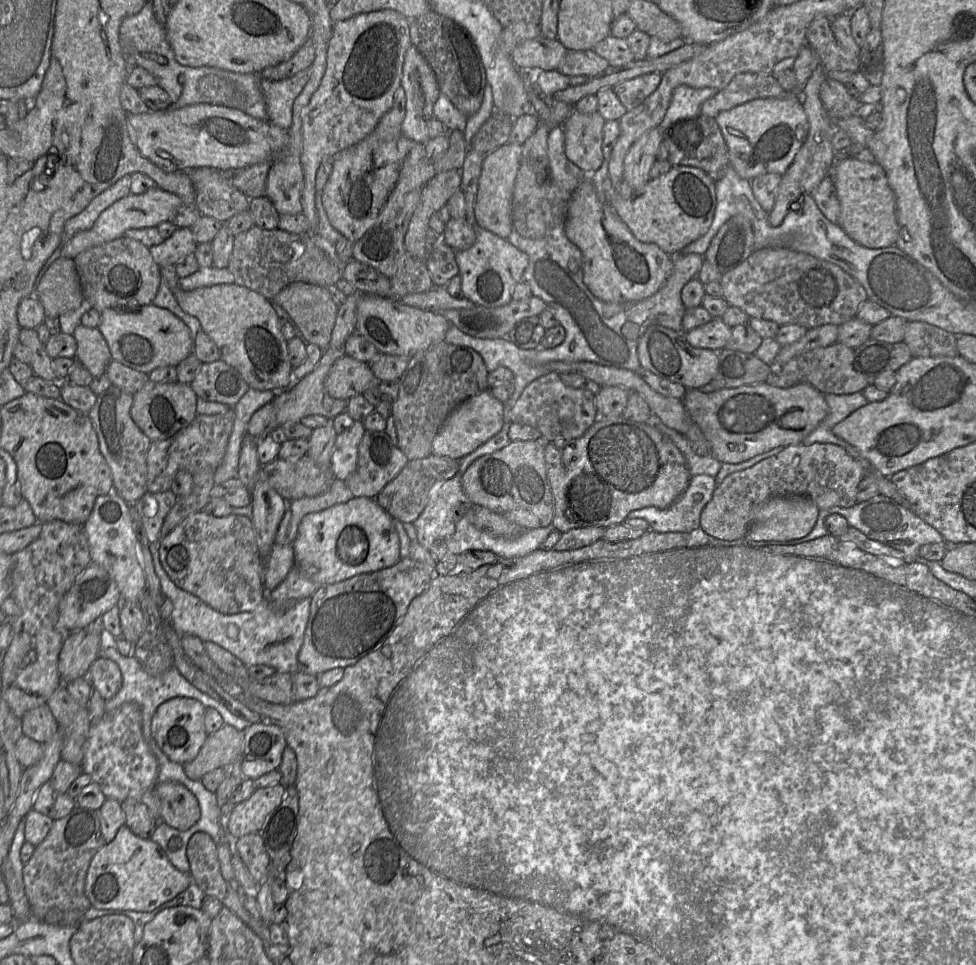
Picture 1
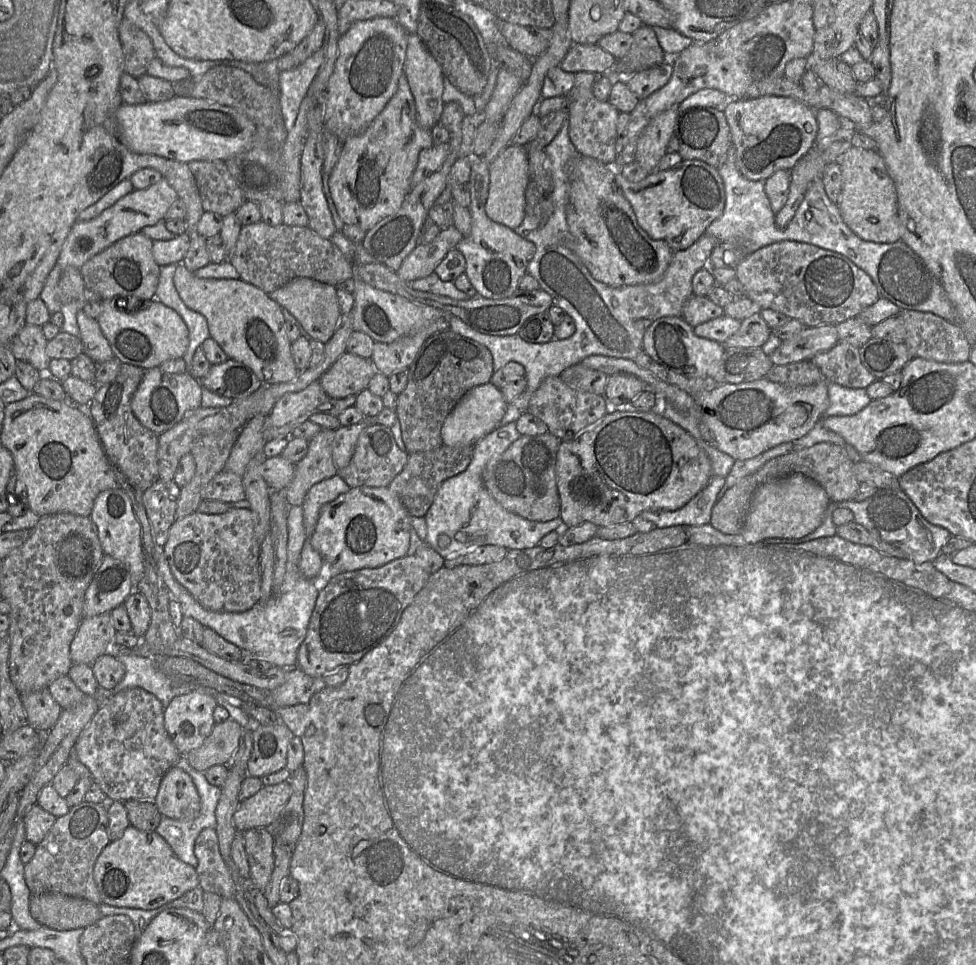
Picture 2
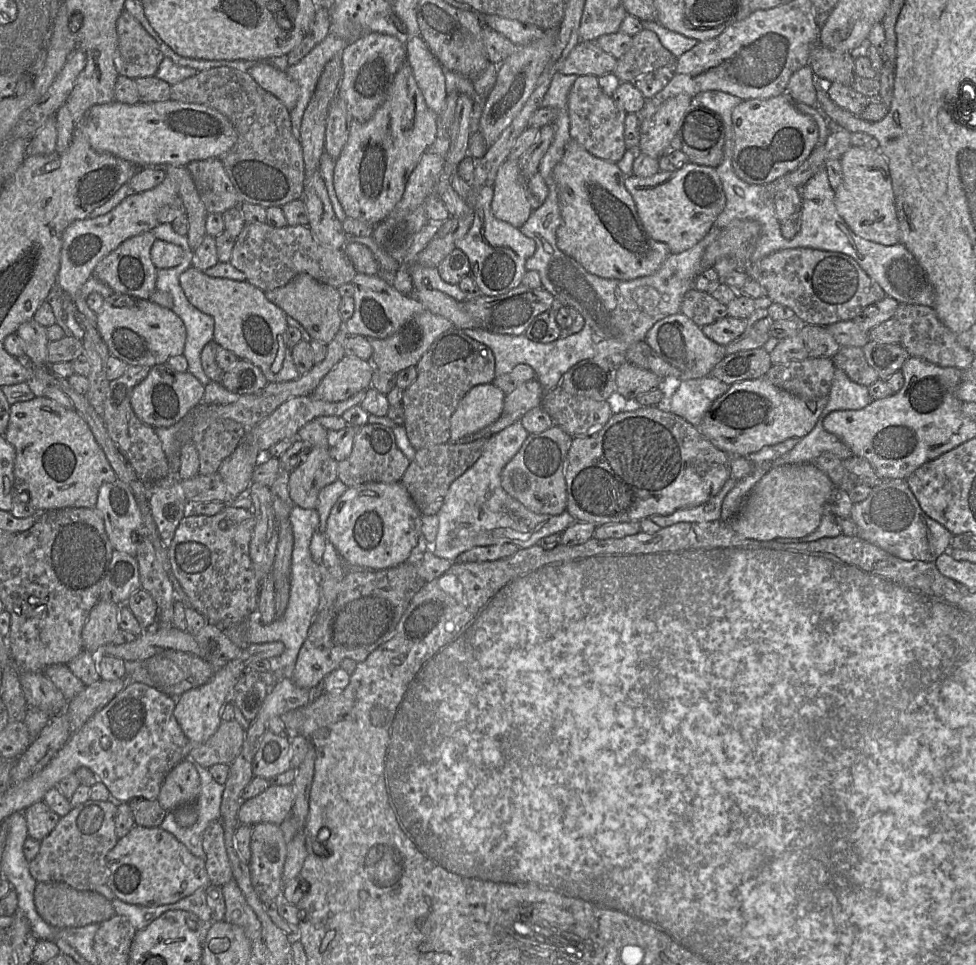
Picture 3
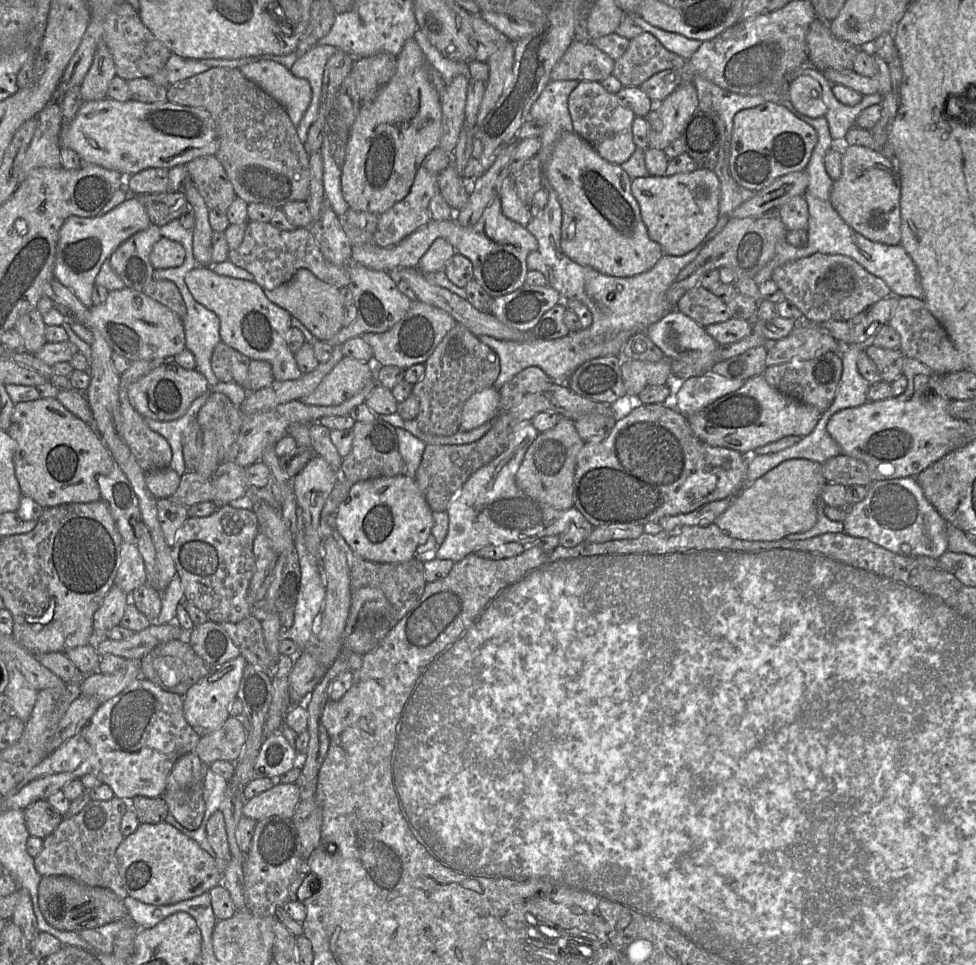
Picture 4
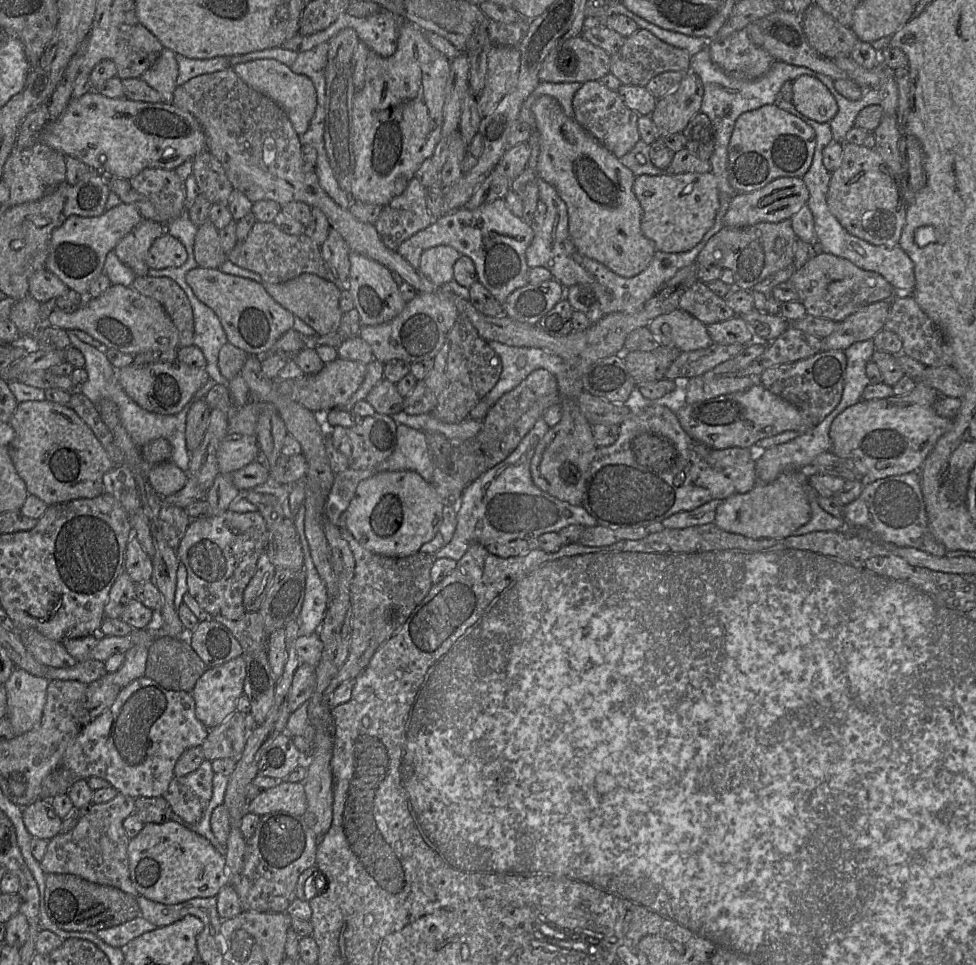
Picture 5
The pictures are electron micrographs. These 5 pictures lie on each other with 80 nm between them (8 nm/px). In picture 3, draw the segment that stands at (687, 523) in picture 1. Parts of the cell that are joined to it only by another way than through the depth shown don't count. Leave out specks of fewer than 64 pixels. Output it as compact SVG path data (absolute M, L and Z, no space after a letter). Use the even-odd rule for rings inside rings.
M728 478L718 494L696 507L679 509L670 515L653 515L649 519L661 528L679 522L707 523L718 521L721 518L723 499L738 481L734 478Z

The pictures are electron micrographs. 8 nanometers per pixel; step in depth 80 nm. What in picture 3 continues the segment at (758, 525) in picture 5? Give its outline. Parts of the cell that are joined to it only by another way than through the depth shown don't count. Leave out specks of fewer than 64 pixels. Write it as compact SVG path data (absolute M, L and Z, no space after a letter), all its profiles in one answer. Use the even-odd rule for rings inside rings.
M810 462L784 464L769 470L753 487L739 514L728 525L735 532L748 539L758 541L776 538L799 538L811 534L819 526L823 509L834 488L830 478Z

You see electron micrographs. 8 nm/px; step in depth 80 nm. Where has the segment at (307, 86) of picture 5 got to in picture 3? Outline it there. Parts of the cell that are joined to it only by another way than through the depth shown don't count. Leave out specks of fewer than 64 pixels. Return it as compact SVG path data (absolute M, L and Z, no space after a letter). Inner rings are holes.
M261 64L246 72L260 87L276 96L289 111L295 107L299 97L299 88L284 71L268 64Z

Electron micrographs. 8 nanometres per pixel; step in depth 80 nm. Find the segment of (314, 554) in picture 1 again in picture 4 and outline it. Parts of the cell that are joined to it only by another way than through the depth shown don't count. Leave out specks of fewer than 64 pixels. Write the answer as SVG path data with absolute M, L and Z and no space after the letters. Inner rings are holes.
M403 474L377 477L354 483L335 515L335 530L361 558L380 563L401 563L416 556L416 548L425 543L433 527L433 511L416 480Z

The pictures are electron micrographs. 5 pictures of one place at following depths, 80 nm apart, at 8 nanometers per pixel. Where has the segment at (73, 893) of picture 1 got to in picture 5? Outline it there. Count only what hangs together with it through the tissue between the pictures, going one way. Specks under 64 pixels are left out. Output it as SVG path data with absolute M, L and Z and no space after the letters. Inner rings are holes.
M118 793L115 798L100 804L91 804L77 825L67 833L59 833L48 841L40 861L46 874L72 874L87 881L116 887L125 893L138 896L129 872L128 844L130 838L123 821L135 810L135 799Z

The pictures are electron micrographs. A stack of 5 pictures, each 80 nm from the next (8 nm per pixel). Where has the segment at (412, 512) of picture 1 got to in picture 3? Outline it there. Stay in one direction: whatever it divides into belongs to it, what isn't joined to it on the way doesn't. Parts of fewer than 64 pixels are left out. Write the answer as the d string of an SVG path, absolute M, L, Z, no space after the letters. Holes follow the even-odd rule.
M481 438L469 443L448 442L417 450L400 482L422 515L438 513L450 485L479 459L486 441L486 438Z

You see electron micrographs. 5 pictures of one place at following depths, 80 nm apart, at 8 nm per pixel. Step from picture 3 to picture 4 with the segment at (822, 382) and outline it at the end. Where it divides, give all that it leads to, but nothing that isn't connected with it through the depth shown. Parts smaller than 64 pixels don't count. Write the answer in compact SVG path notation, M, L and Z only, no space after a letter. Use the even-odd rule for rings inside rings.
M826 352L809 360L796 359L767 367L762 374L766 381L783 394L818 408L822 413L832 404L842 376L843 360L840 353Z

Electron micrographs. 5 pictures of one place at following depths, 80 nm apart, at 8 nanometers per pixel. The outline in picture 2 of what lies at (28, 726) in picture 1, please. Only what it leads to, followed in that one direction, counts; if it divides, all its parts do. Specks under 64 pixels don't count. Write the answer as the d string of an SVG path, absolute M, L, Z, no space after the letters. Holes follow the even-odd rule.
M48 688L21 695L28 724L37 732L49 731L58 721L62 708Z

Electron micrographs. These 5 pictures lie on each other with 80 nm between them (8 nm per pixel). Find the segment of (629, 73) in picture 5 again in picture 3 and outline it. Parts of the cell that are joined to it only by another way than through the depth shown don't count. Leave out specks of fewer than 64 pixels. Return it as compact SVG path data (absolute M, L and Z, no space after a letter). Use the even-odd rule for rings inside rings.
M643 28L632 36L627 52L616 63L613 74L621 82L631 82L657 68L675 64L676 57L660 43L658 36Z

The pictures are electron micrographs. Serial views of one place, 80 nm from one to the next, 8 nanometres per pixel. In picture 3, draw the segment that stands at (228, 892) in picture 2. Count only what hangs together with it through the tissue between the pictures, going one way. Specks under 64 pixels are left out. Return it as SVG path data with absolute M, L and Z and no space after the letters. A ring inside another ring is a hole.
M220 820L212 821L206 827L202 847L206 854L205 867L210 885L225 885L233 878L233 872L225 849L224 830Z

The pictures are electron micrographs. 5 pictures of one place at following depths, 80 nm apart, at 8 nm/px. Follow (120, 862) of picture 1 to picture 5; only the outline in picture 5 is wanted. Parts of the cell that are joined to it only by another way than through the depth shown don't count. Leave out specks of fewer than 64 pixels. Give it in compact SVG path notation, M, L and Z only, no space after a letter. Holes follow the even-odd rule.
M174 821L144 824L139 834L129 841L128 861L130 879L138 894L162 904L174 905L193 898L216 897L220 889L229 884L225 856L208 839Z

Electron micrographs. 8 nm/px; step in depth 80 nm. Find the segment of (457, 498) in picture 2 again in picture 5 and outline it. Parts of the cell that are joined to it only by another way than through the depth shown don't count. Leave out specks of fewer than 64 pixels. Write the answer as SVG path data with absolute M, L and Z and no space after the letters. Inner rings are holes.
M540 418L517 448L502 462L471 482L463 491L456 507L457 527L450 542L432 554L434 559L459 561L468 548L479 543L526 540L531 546L546 533L558 533L570 525L586 527L598 523L582 506L561 501L538 488L531 477L530 464L535 449L550 427Z

